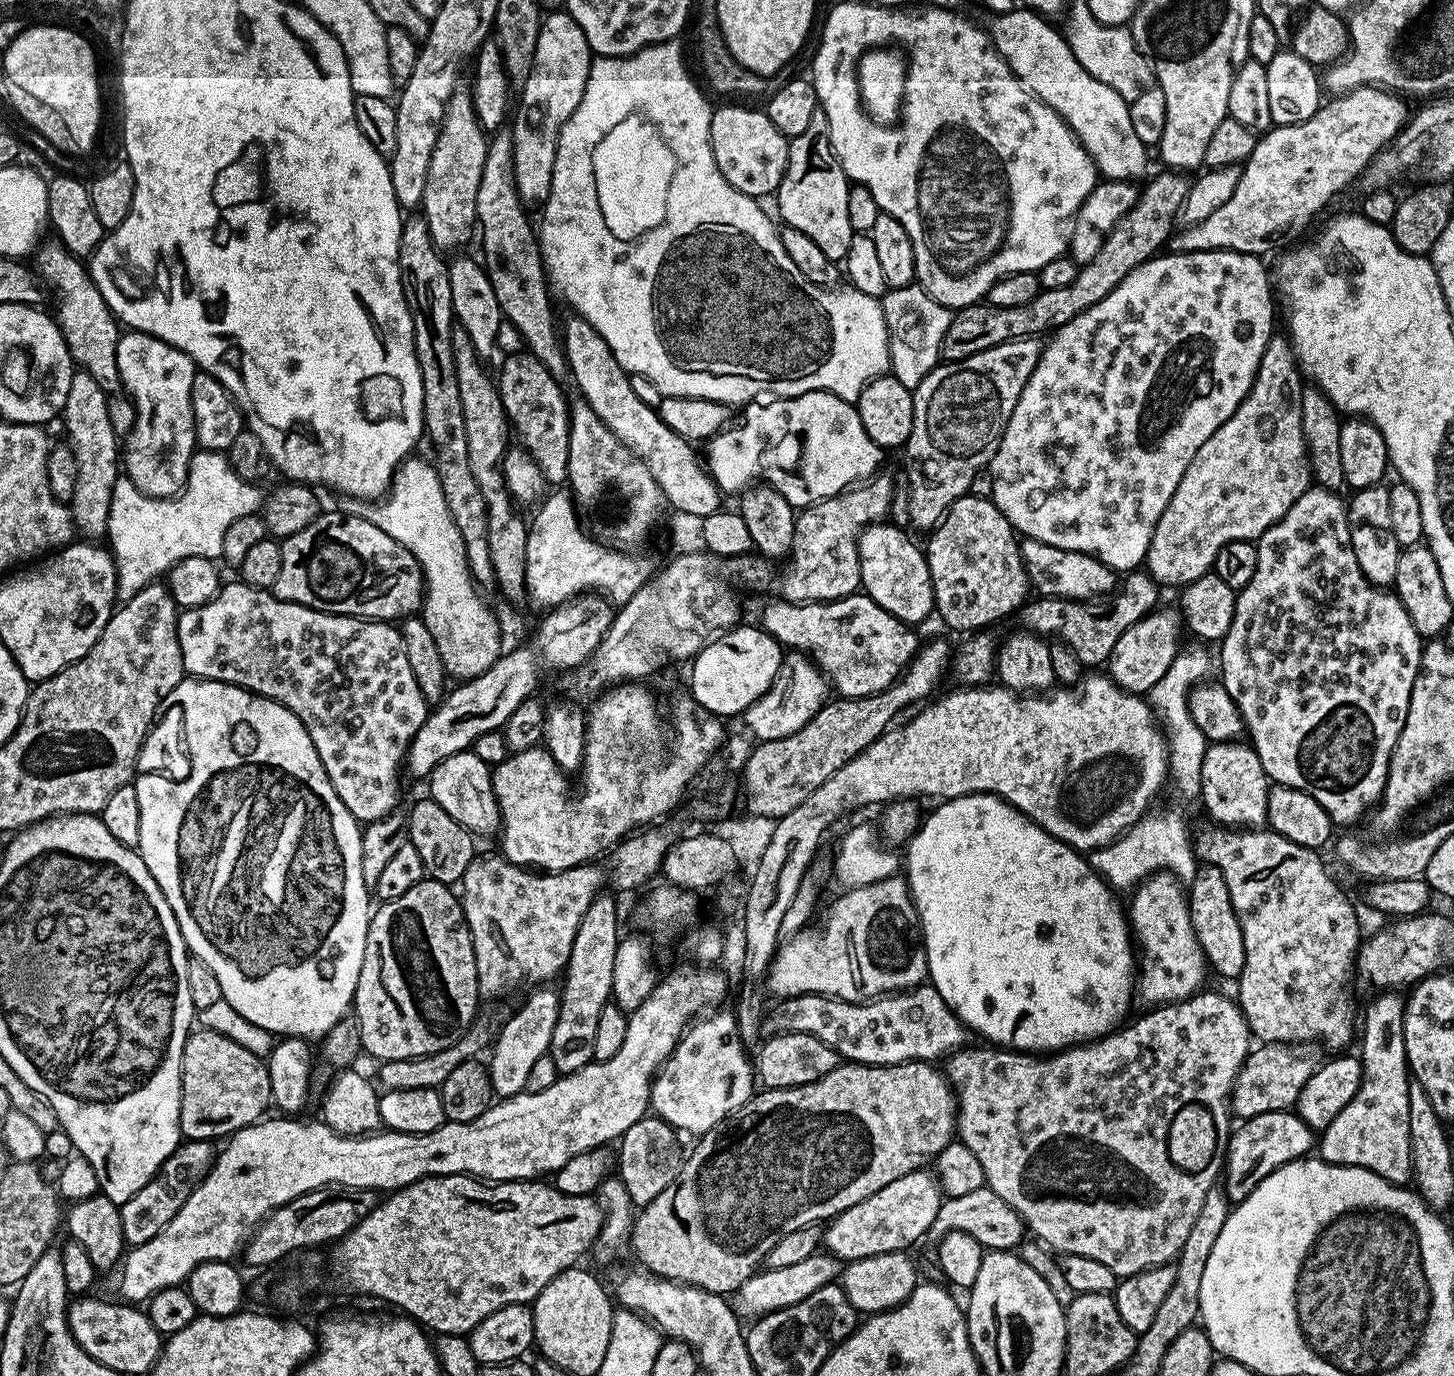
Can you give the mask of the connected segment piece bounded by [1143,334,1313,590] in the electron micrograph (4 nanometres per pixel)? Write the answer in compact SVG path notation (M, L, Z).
M1274 334L1262 354L1256 380L1246 398L1238 410L1234 410L1234 414L1230 414L1230 418L1222 422L1206 442L1202 442L1190 466L1186 466L1186 474L1182 474L1174 498L1166 502L1166 510L1162 510L1158 526L1154 526L1143 567L1157 585L1183 589L1184 585L1194 582L1194 578L1202 578L1202 574L1212 571L1214 558L1218 558L1218 550L1222 550L1226 542L1259 540L1270 525L1282 519L1286 510L1302 498L1312 483L1308 447L1302 434L1302 373L1287 335Z

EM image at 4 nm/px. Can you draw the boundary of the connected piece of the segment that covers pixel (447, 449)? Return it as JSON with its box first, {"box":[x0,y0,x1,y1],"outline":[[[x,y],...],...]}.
{"box":[398,214,496,589],"outline":[[[412,214],[400,225],[400,249],[398,266],[404,297],[410,310],[414,330],[414,350],[418,358],[418,370],[422,372],[422,402],[424,403],[424,430],[427,443],[432,443],[436,455],[434,467],[442,494],[446,494],[446,506],[466,550],[466,562],[473,580],[481,589],[492,588],[496,582],[494,562],[490,560],[488,541],[488,511],[486,498],[478,490],[478,481],[470,470],[470,453],[466,447],[466,418],[462,414],[462,398],[458,394],[458,374],[454,370],[454,346],[452,330],[454,317],[450,302],[450,278],[445,257],[430,238],[430,226],[423,215]]]}

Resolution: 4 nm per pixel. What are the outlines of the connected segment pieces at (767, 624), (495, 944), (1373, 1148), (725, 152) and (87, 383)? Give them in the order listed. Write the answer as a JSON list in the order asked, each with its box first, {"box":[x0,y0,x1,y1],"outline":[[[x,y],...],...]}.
[{"box":[764,594,922,697],"outline":[[[866,594],[845,596],[842,600],[827,602],[805,602],[789,604],[786,600],[777,599],[777,604],[768,604],[764,608],[764,631],[770,633],[781,646],[788,650],[804,653],[821,672],[828,677],[831,687],[836,688],[841,697],[872,696],[881,692],[898,679],[911,660],[916,657],[916,651],[922,647],[922,640],[916,637],[917,629],[910,624],[903,624],[894,614],[882,610]]]},{"box":[462,855,604,997],"outline":[[[477,855],[476,859],[470,862],[470,866],[466,866],[466,874],[462,881],[462,903],[464,906],[464,921],[468,923],[468,929],[472,935],[472,945],[474,946],[474,958],[476,959],[476,973],[478,974],[478,986],[480,987],[481,997],[488,996],[504,996],[508,992],[508,988],[520,988],[523,984],[532,984],[531,986],[540,986],[545,982],[552,980],[568,966],[570,958],[570,950],[574,946],[574,938],[578,934],[578,922],[582,922],[582,914],[586,914],[586,910],[590,910],[590,902],[594,902],[594,898],[601,895],[602,888],[600,883],[603,882],[604,876],[595,867],[595,863],[580,864],[576,868],[570,870],[562,870],[561,872],[544,872],[541,874],[536,870],[529,870],[527,867],[511,864],[505,860],[503,855],[496,856]]]},{"box":[1318,990,1412,1186],"outline":[[[1384,990],[1368,1004],[1368,1009],[1363,1009],[1362,1024],[1364,1020],[1364,1041],[1360,1044],[1358,1055],[1360,1057],[1360,1065],[1364,1067],[1362,1070],[1362,1082],[1358,1086],[1358,1094],[1354,1094],[1354,1098],[1350,1098],[1350,1102],[1342,1110],[1342,1114],[1338,1114],[1338,1118],[1334,1118],[1334,1122],[1330,1122],[1330,1126],[1322,1129],[1321,1138],[1318,1140],[1318,1156],[1327,1164],[1345,1164],[1351,1168],[1365,1168],[1374,1174],[1378,1174],[1382,1178],[1386,1178],[1392,1184],[1401,1186],[1407,1185],[1412,1180],[1412,1155],[1410,1154],[1410,1098],[1408,1097],[1408,1082],[1410,1079],[1410,1069],[1408,1059],[1406,1058],[1406,1042],[1404,1041],[1404,1005],[1406,1003],[1403,995],[1397,994],[1392,990]]]},{"box":[710,108,789,198],"outline":[[[719,108],[712,113],[710,122],[710,142],[714,150],[714,162],[718,162],[718,170],[742,194],[753,198],[771,197],[779,188],[784,171],[788,165],[789,137],[782,135],[770,122],[767,111],[755,112],[752,108]]]},{"box":[63,370,118,538],"outline":[[[76,370],[72,373],[70,394],[66,394],[66,406],[63,410],[65,420],[66,440],[72,449],[78,466],[78,482],[74,486],[74,494],[70,501],[72,510],[72,527],[84,538],[100,538],[107,533],[110,518],[110,502],[114,494],[114,486],[118,479],[118,438],[114,434],[114,426],[110,426],[108,417],[109,393],[102,390],[102,386],[90,373]]]}]

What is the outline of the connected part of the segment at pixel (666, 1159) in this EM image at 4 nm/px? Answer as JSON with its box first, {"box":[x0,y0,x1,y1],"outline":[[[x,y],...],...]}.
{"box":[616,1115,684,1208],"outline":[[[645,1115],[626,1130],[620,1137],[616,1152],[618,1178],[626,1186],[633,1207],[641,1208],[654,1200],[677,1177],[684,1161],[680,1144],[676,1141],[677,1131],[660,1117]]]}

